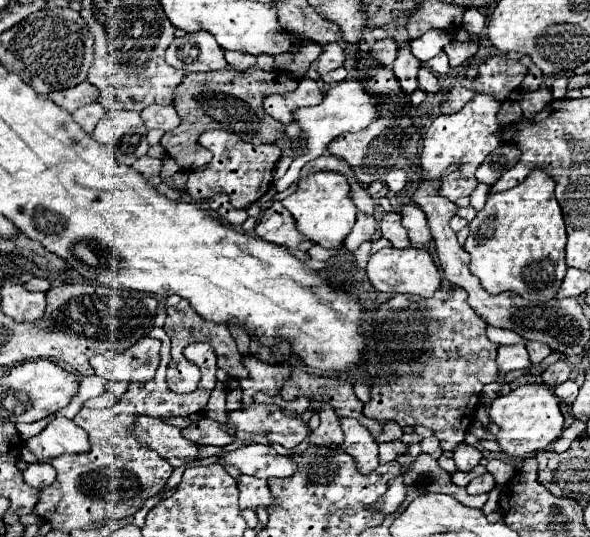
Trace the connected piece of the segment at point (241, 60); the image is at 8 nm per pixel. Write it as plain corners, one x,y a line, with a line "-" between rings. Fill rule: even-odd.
225,52
225,60
231,64
231,68
235,68
241,74
243,74
243,70
249,70
251,66
257,64
255,56
249,56
243,52

